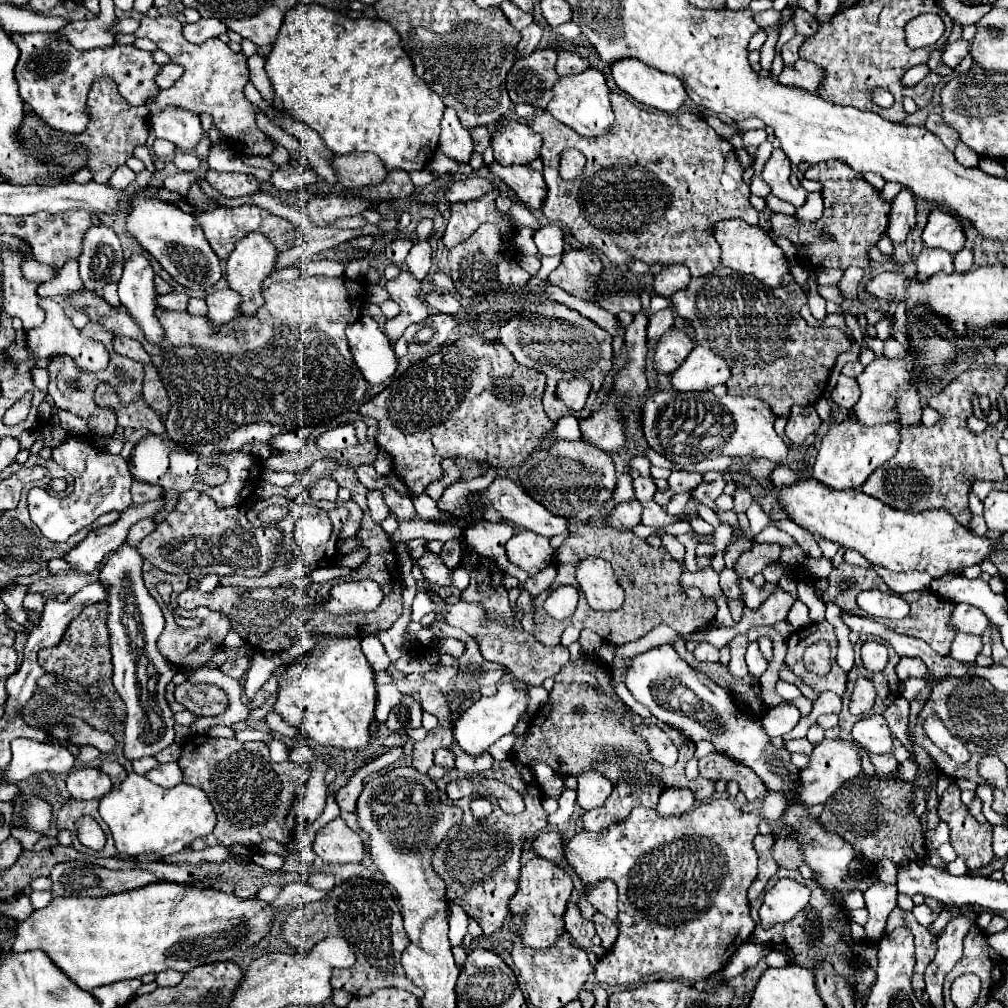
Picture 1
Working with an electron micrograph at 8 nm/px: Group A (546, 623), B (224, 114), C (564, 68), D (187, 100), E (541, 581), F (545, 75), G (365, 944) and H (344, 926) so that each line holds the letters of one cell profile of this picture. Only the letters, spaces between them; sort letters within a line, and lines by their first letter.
A
B D
C
E
F
G H

